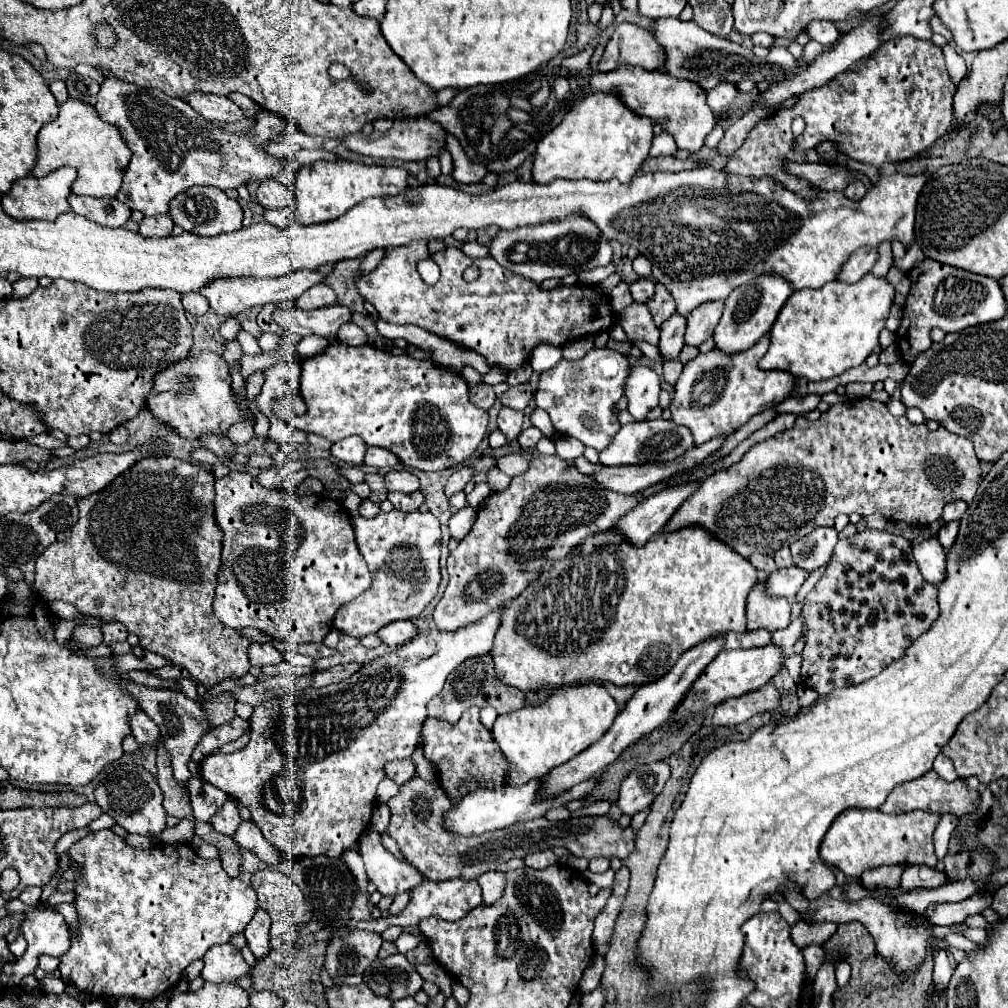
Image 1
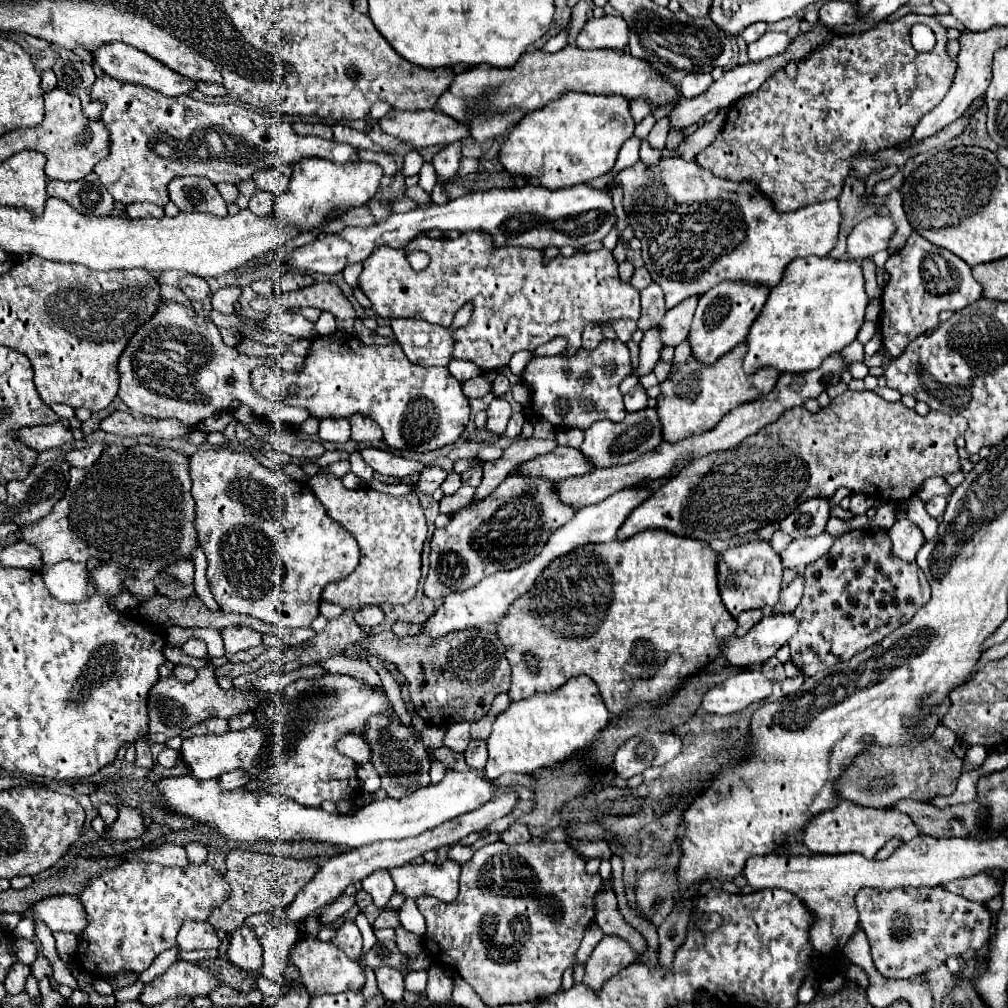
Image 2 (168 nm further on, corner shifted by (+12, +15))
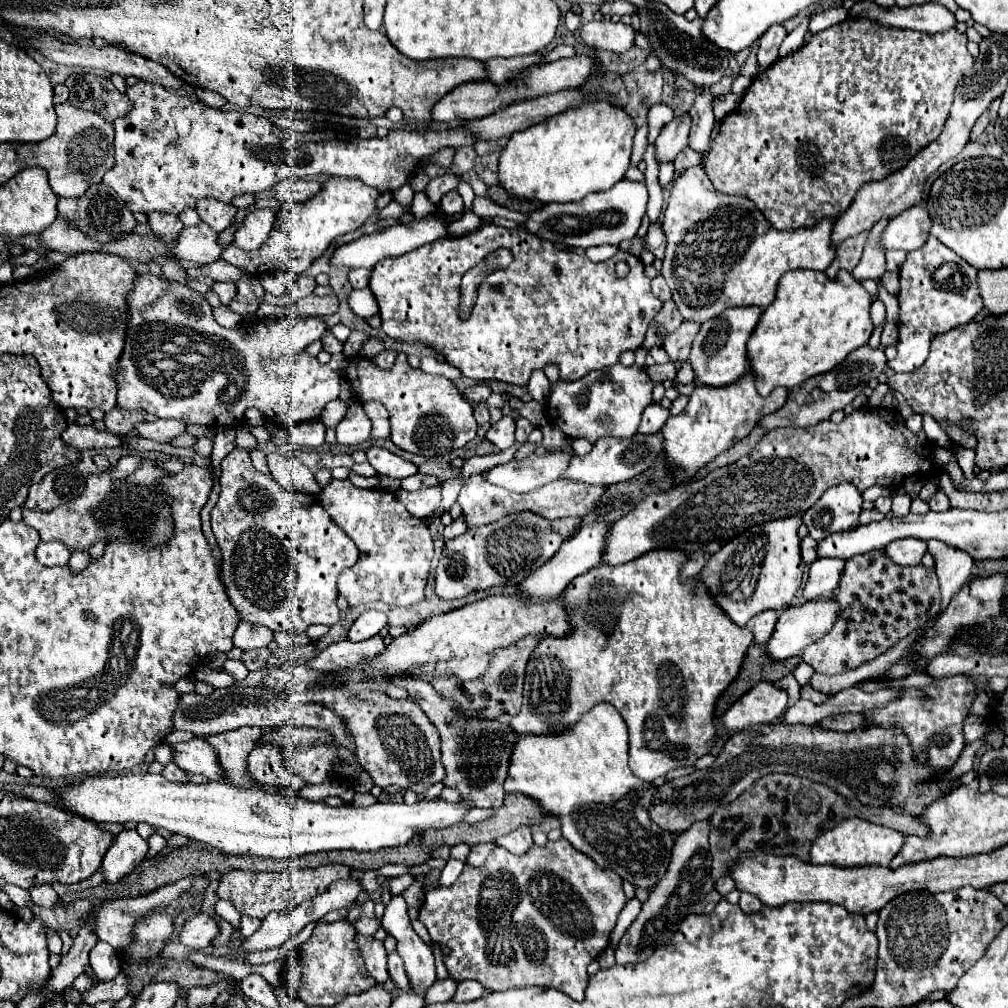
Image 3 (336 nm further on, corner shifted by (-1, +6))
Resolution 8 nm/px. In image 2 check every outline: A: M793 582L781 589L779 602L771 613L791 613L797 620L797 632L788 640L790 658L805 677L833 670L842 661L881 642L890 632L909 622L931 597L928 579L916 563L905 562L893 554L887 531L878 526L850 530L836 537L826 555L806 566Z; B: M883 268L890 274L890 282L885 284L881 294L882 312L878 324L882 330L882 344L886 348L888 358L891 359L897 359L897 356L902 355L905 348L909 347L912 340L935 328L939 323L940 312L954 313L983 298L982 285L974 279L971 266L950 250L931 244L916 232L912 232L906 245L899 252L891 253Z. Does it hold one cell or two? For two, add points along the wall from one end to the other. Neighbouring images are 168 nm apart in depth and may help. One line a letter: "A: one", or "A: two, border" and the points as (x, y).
A: two, border (800, 573), (803, 583), (802, 594), (792, 613)
B: one

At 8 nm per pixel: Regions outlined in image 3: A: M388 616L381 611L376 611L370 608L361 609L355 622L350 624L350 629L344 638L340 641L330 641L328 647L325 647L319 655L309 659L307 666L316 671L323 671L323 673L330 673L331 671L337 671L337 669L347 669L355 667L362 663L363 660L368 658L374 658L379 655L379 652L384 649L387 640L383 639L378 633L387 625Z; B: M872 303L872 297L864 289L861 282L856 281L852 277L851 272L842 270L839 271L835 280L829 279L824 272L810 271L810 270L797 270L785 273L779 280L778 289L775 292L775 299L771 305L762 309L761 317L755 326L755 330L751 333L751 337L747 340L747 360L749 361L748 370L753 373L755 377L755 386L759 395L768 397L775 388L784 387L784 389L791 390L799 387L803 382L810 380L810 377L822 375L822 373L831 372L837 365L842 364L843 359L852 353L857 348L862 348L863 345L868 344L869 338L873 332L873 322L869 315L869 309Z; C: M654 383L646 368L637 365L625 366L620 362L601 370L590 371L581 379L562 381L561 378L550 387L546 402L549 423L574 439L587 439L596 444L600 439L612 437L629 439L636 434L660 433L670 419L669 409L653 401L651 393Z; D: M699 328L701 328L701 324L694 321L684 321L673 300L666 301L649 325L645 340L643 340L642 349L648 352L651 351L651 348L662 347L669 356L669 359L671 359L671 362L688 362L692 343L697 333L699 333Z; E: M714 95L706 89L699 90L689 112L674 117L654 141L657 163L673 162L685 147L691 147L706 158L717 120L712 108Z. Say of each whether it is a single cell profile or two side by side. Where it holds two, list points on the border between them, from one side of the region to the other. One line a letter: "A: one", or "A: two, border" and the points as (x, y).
A: two, border (377, 635), (374, 634), (361, 641), (353, 641), (345, 637)
B: one
C: two, border (654, 402), (651, 402), (642, 411), (637, 433)
D: two, border (683, 319), (664, 339), (662, 346)
E: two, border (689, 113), (690, 129), (688, 145)

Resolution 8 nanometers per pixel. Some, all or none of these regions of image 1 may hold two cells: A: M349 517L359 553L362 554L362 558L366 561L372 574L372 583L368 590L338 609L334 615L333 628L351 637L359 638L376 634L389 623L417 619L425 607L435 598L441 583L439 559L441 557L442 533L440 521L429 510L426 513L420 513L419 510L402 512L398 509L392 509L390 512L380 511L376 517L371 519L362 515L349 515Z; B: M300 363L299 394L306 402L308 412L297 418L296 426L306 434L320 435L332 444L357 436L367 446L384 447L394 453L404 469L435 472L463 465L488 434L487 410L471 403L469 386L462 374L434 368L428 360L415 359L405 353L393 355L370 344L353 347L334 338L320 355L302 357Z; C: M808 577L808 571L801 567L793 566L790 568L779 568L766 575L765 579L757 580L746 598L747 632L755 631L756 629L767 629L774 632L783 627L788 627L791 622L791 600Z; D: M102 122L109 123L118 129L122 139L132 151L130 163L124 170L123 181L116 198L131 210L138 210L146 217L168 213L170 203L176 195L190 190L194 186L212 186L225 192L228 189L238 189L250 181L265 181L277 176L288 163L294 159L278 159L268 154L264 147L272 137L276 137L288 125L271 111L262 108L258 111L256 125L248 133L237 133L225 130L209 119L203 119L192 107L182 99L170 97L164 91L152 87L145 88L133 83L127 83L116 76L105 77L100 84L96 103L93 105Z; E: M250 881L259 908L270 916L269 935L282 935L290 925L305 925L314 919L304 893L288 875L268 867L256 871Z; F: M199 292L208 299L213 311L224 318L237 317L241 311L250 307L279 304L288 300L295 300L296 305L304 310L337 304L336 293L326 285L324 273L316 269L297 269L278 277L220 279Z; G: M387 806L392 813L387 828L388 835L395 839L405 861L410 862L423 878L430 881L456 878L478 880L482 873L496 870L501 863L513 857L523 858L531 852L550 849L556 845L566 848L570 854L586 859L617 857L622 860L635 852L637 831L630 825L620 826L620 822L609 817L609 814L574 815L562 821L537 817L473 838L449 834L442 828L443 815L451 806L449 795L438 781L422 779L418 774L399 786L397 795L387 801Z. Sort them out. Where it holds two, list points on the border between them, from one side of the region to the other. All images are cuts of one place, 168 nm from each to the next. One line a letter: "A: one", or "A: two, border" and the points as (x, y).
A: one
B: one
C: two, border (765, 578), (765, 587), (770, 594), (774, 596), (784, 595), (790, 601)
D: one
E: one
F: two, border (324, 282), (322, 281), (311, 286), (294, 299)
G: one

